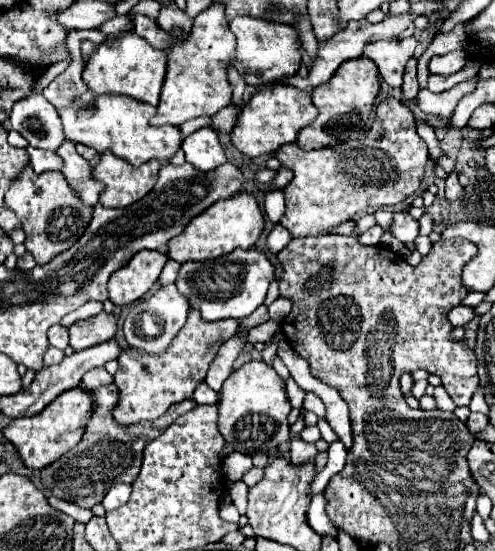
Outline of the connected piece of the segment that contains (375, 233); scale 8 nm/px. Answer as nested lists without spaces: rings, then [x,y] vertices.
[[[373,226],[373,228],[369,228],[363,236],[359,236],[359,242],[361,244],[365,244],[365,246],[369,246],[369,244],[379,244],[379,238],[383,236],[383,228],[381,226]]]

